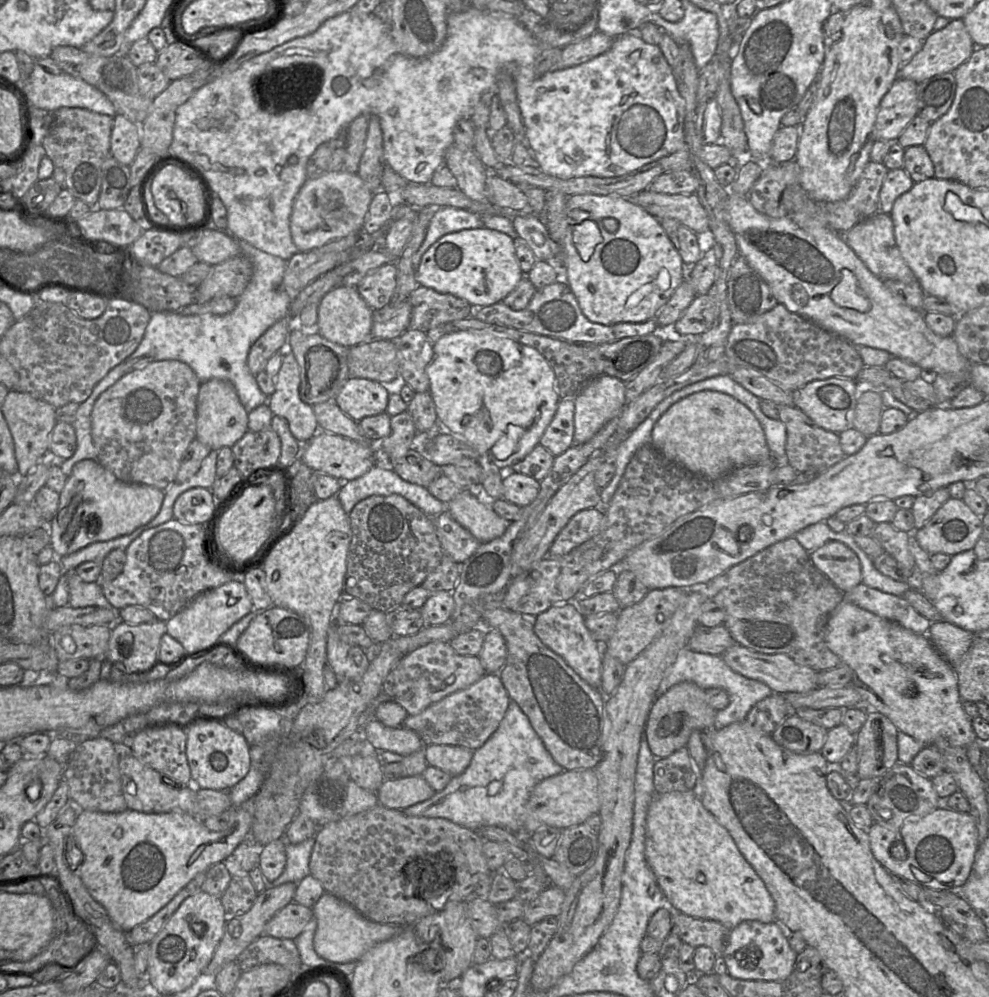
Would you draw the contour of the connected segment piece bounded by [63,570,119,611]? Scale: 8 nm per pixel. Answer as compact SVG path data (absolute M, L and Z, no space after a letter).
M63 570L63 573L67 572L67 579L68 579L68 587L69 587L69 606L72 608L84 608L88 606L95 606L95 607L101 607L106 609L111 609L114 611L116 610L106 599L106 597L103 594L101 584L99 582L92 582L87 583L84 582L76 573L75 571L65 571Z

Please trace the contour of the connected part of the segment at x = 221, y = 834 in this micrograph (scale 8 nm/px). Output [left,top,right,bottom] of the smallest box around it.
[72,798,252,933]

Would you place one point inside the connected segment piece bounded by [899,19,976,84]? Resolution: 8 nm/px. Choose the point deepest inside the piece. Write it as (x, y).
(944, 50)

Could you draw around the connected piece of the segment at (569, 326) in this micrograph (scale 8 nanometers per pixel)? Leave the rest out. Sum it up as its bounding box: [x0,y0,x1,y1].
[470,278,657,344]

